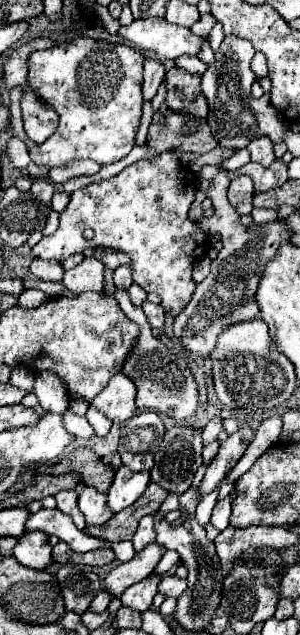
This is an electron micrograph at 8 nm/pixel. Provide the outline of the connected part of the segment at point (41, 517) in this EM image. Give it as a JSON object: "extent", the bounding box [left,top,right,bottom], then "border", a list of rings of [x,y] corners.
{"extent":[26,508,110,552],"border":[[[42,508],[36,514],[30,514],[30,518],[26,520],[26,532],[32,532],[32,530],[40,530],[48,536],[58,536],[68,546],[72,546],[72,550],[76,550],[76,552],[90,552],[96,548],[110,546],[110,542],[92,538],[92,536],[84,534],[82,530],[78,530],[74,526],[72,518],[64,512],[60,512],[58,508],[54,508],[54,510]]]}

